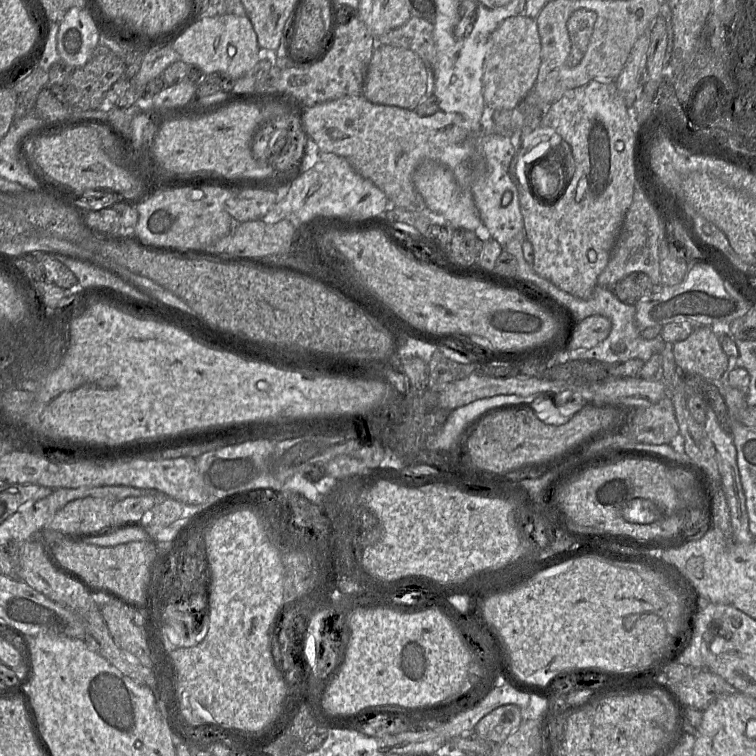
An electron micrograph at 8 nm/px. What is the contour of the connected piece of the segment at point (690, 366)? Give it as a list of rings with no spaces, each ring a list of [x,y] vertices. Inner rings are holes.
[[[709,326],[696,328],[686,339],[673,343],[675,363],[685,373],[720,381],[725,372],[736,367],[723,350],[719,335]]]

